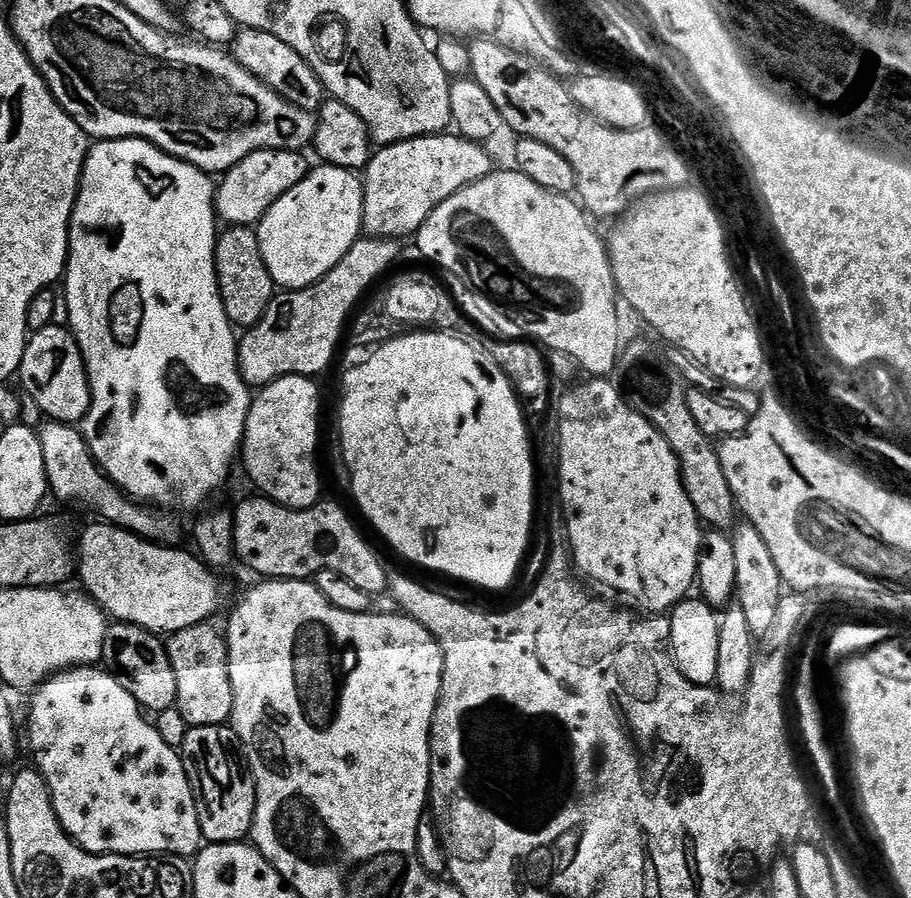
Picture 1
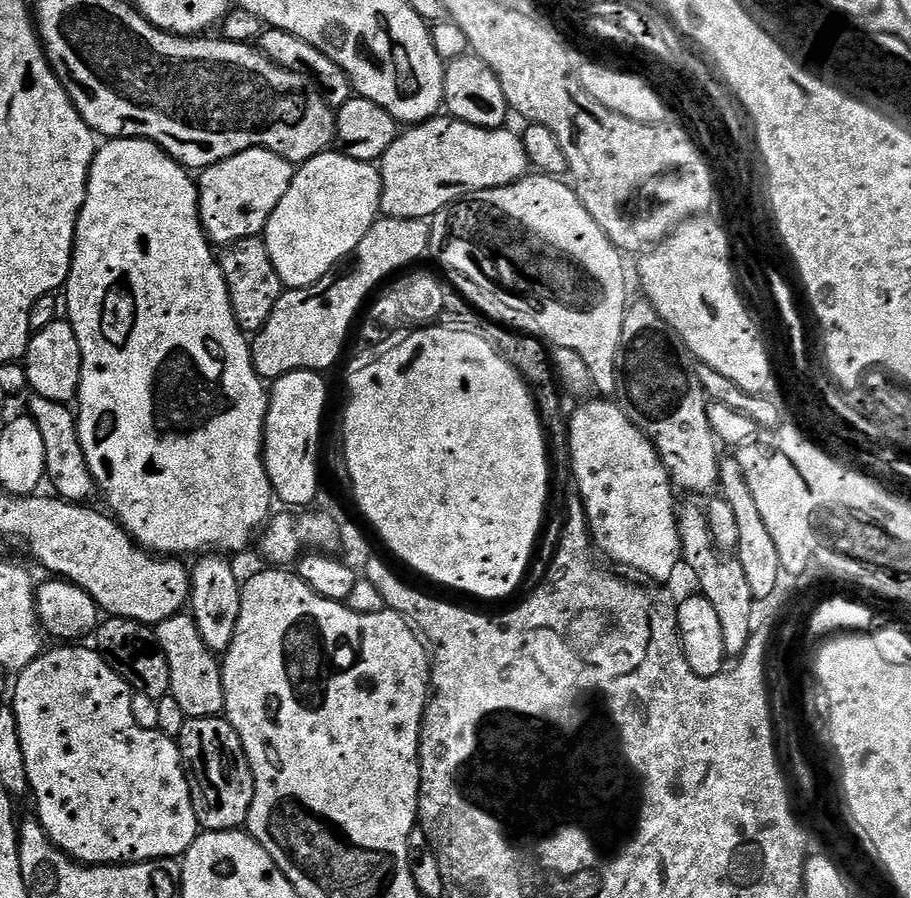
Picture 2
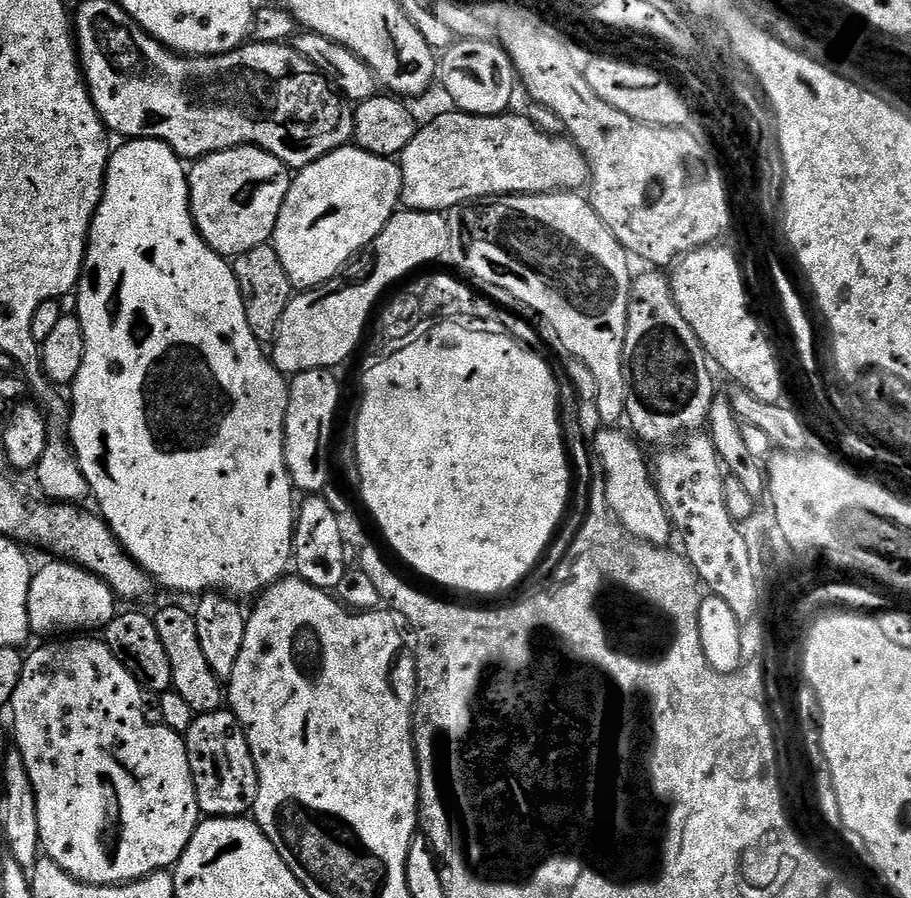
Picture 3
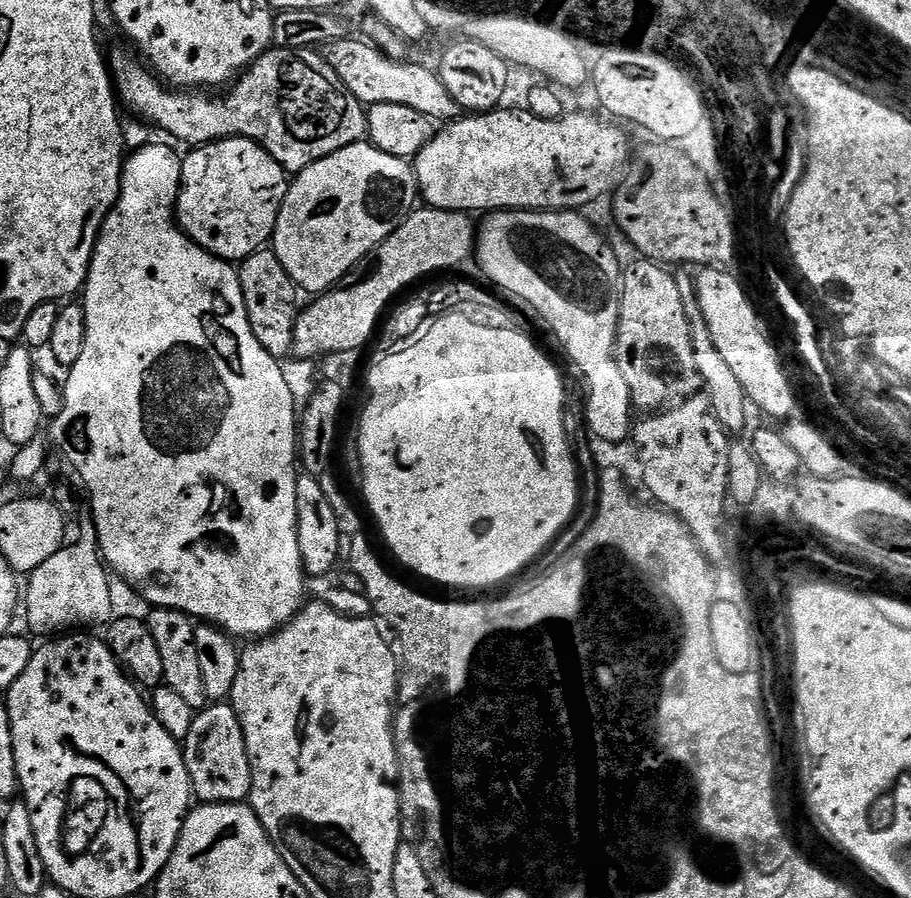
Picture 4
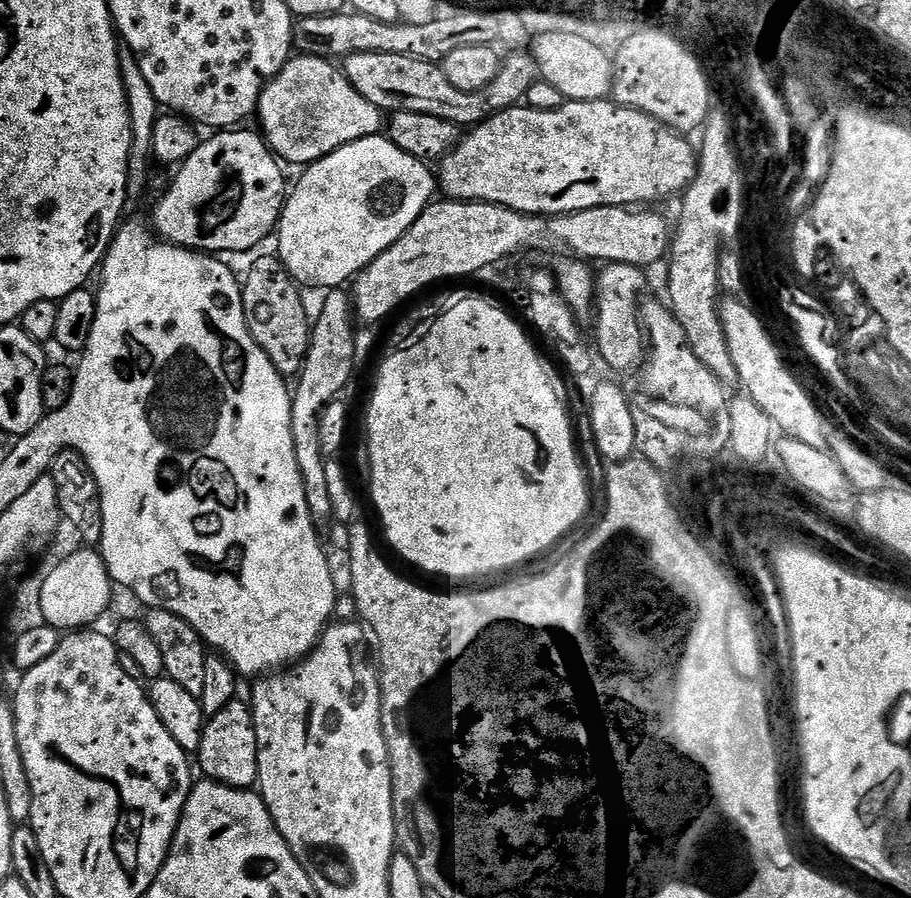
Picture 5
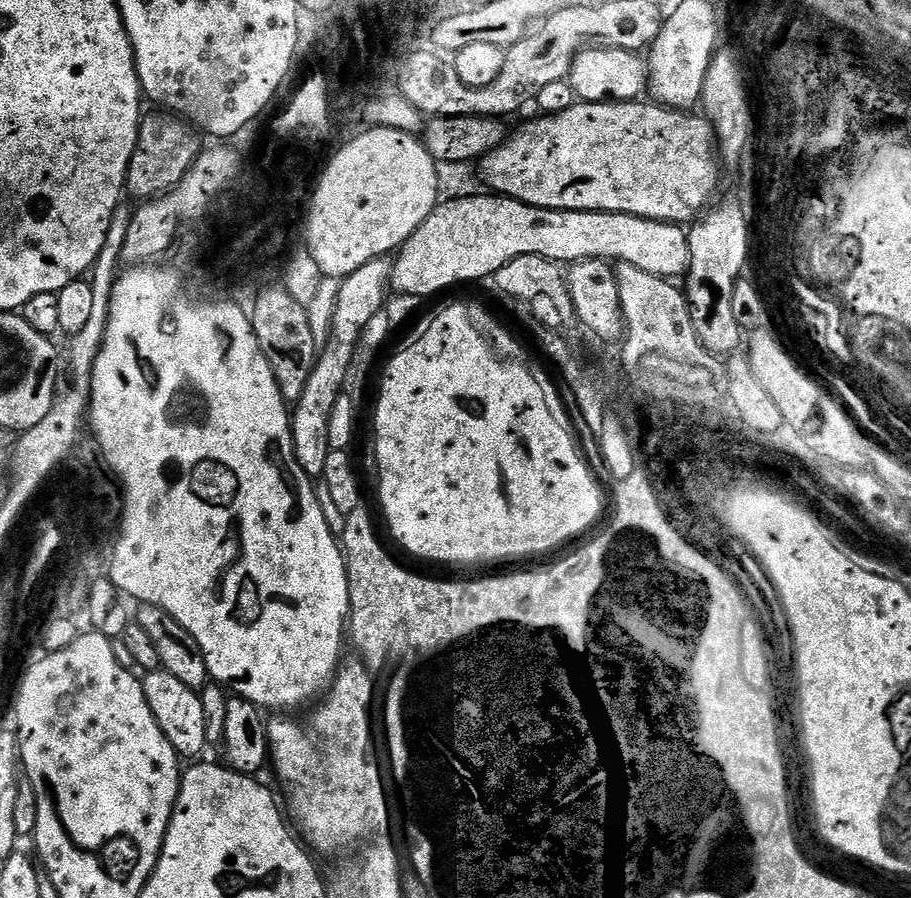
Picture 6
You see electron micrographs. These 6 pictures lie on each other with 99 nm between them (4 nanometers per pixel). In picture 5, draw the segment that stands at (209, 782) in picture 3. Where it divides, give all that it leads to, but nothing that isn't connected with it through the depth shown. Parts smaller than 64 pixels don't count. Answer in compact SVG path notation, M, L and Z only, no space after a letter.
M237 698L222 706L218 714L207 717L200 743L198 759L203 775L218 784L231 788L251 789L257 783L258 738L252 725L252 710L243 699Z

